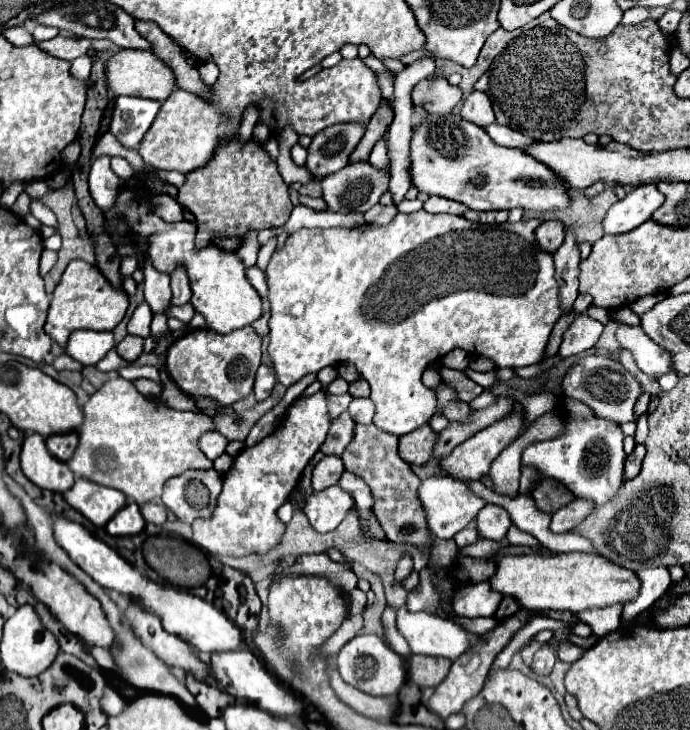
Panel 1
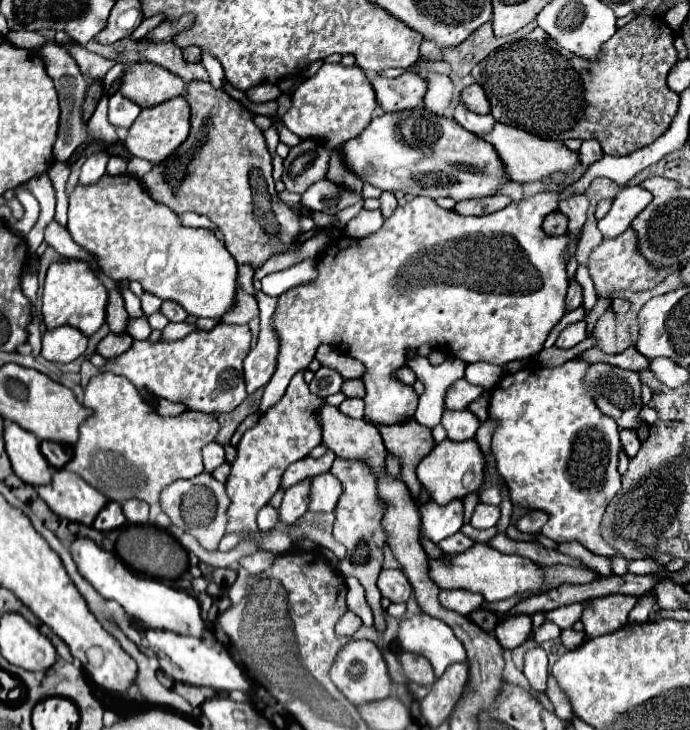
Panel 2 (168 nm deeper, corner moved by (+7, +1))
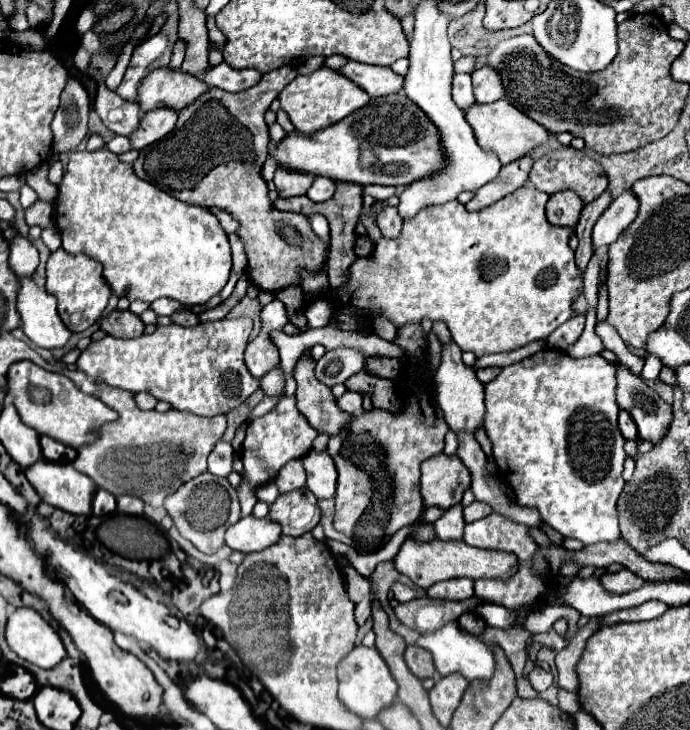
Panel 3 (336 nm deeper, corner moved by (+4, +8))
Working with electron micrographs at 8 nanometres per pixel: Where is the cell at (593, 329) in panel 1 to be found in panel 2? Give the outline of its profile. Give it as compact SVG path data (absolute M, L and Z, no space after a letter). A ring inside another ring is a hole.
M576 321L572 325L568 325L558 341L556 341L556 347L558 349L572 349L574 345L578 345L582 339L586 339L586 321Z

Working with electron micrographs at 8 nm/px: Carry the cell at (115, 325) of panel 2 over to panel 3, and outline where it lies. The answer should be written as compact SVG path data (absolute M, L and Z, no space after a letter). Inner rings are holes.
M113 310L101 322L101 330L115 338L137 338L143 334L143 328L145 328L145 324L141 322L141 318L129 310L125 310L125 312ZM123 332L129 332L129 334L123 334Z

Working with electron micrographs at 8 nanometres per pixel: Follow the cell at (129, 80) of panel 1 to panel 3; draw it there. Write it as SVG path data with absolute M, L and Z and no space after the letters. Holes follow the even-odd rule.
M159 68L143 78L139 84L137 100L143 112L157 108L171 108L179 112L185 106L193 104L193 100L197 100L197 96L205 94L207 90L209 86L197 76L181 70Z

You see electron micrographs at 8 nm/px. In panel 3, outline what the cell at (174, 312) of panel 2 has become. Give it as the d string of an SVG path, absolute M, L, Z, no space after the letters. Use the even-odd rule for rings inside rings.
M177 312L171 316L171 320L179 326L197 326L199 324L199 318L193 312Z

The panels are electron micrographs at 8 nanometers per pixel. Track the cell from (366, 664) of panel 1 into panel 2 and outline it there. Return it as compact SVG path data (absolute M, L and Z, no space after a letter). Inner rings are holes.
M352 639L350 643L346 643L346 647L342 647L342 651L336 655L336 659L332 663L330 677L332 677L334 685L354 705L378 701L378 699L384 699L390 695L390 675L388 675L386 661L382 657L382 651L376 647L376 643L372 643L368 639Z

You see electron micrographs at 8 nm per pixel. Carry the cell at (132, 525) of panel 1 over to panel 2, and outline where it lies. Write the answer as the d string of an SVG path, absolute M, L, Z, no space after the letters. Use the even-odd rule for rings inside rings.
M110 501L100 513L98 513L98 517L94 519L94 529L98 529L98 531L114 531L114 529L120 529L120 527L124 527L126 525L126 517L124 517L124 513L122 513L122 507L120 507L120 503L116 503L116 501Z

